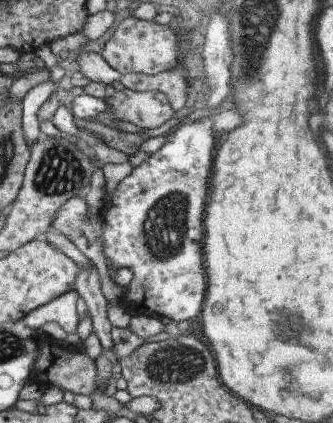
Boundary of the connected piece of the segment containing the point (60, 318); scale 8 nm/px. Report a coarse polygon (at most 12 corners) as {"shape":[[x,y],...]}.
{"shape":[[75,290],[27,316],[31,329],[49,322],[76,331]]}

